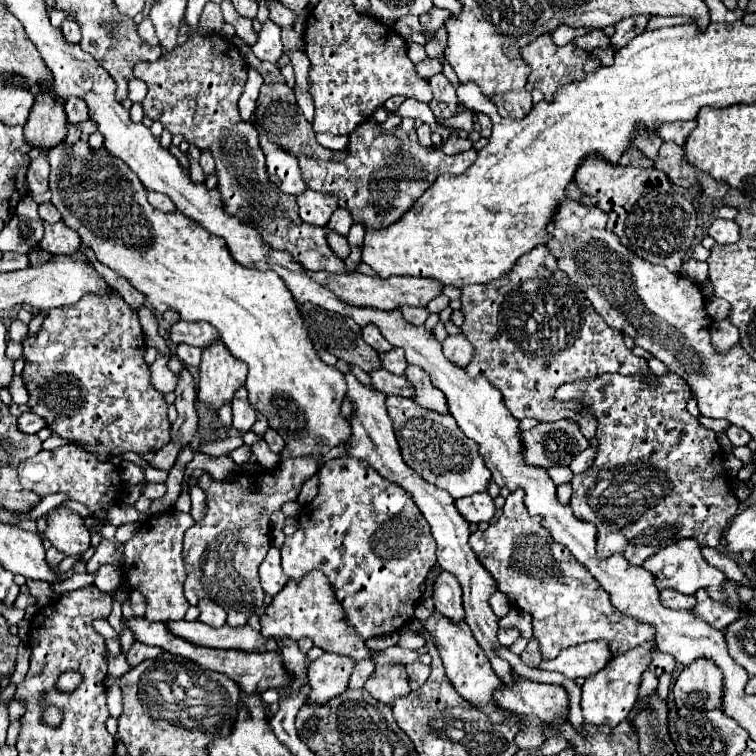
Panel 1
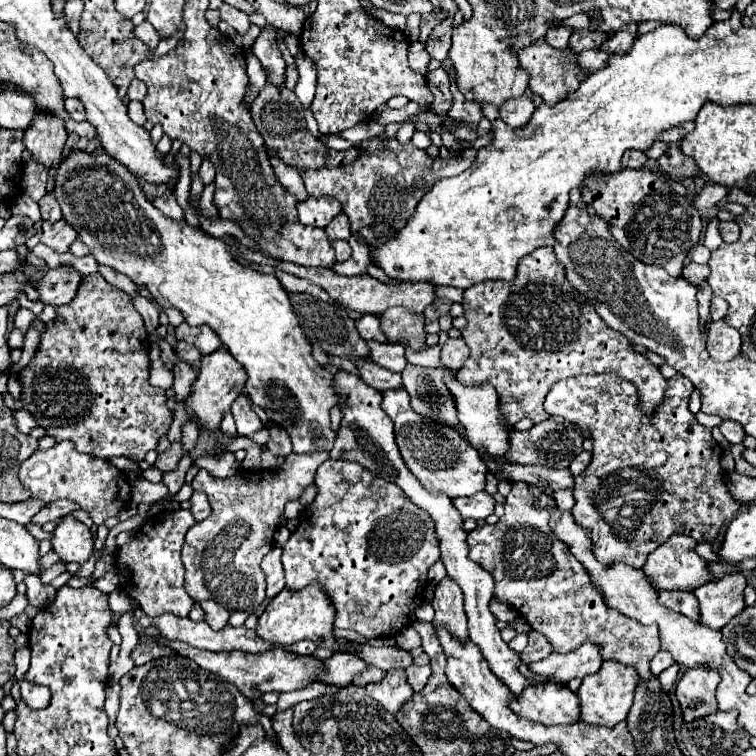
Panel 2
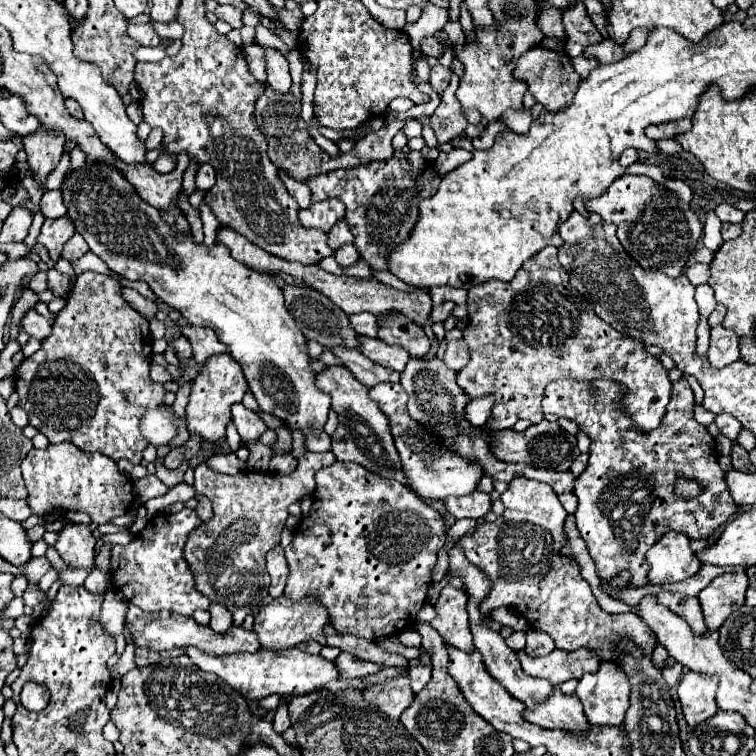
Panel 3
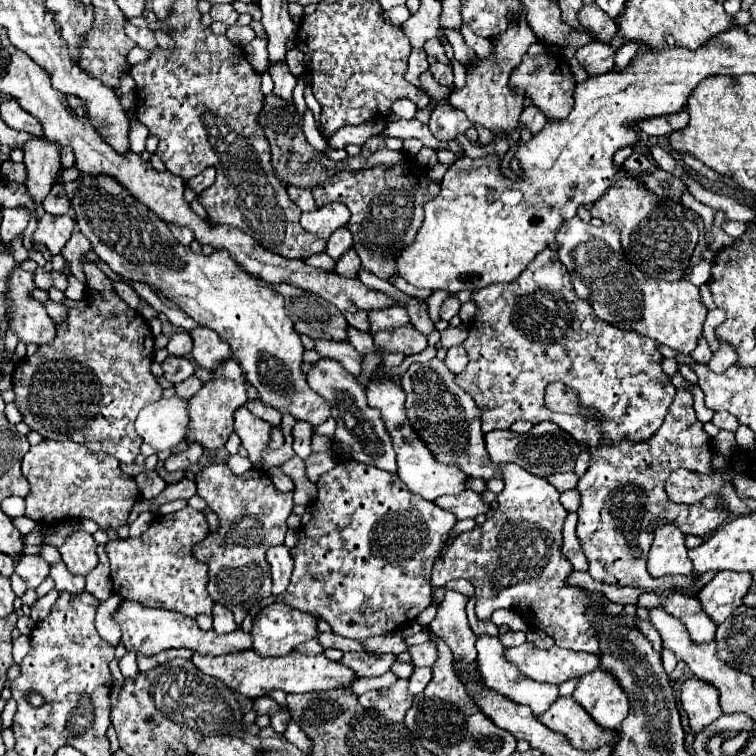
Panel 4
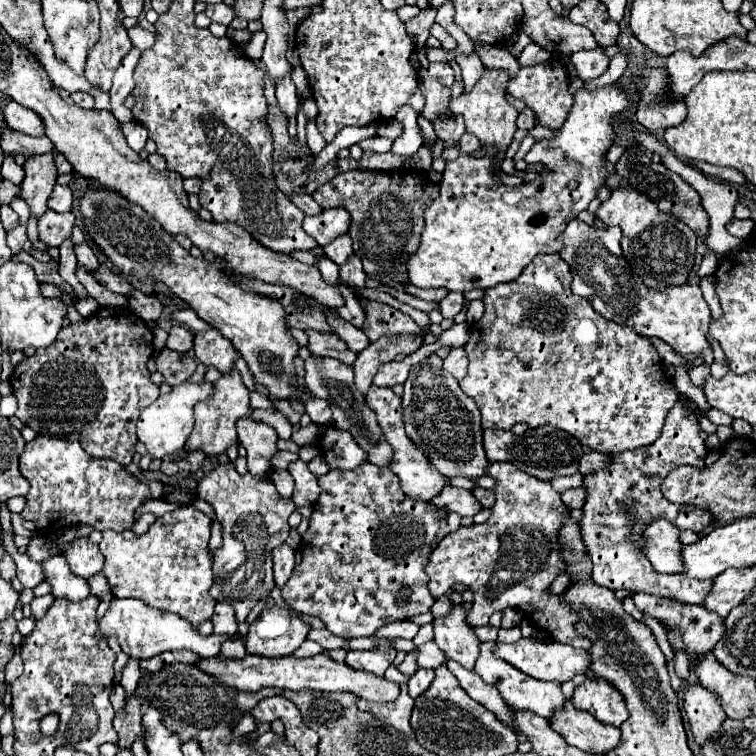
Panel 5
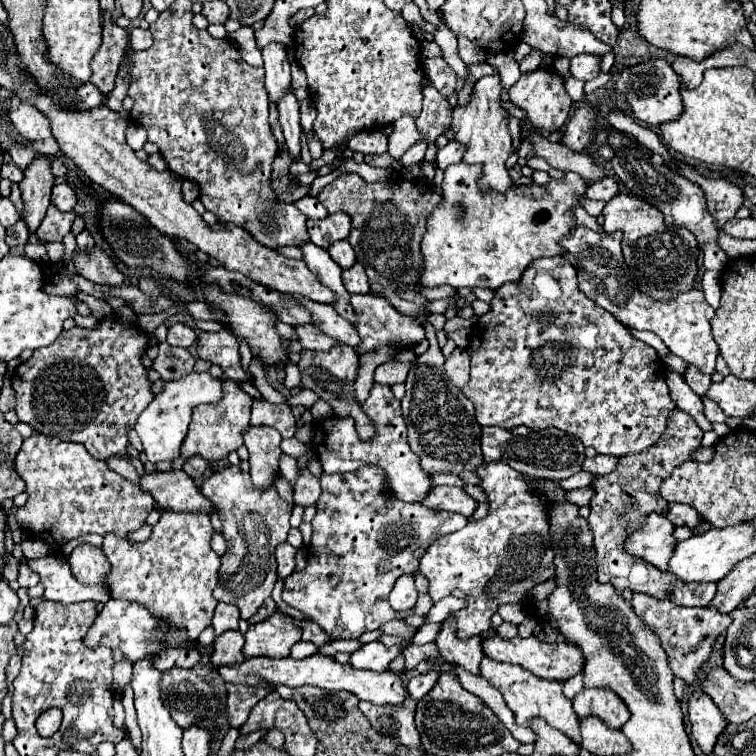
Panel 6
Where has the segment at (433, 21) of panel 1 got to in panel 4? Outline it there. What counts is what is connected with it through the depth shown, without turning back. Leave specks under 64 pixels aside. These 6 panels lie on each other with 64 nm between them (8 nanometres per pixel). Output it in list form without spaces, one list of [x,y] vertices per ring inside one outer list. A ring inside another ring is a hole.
[[[430,39],[428,40],[423,49],[429,56],[434,56],[439,62],[452,66],[451,61],[447,58],[446,54],[444,53],[444,48],[441,42],[438,39]]]

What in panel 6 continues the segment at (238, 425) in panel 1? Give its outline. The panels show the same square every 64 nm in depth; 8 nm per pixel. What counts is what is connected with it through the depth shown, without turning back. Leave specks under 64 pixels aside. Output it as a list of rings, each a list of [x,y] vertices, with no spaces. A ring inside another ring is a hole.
[[[250,426],[250,430],[244,432],[244,446],[250,452],[250,476],[260,490],[274,486],[282,458],[280,442],[280,432],[268,426]]]

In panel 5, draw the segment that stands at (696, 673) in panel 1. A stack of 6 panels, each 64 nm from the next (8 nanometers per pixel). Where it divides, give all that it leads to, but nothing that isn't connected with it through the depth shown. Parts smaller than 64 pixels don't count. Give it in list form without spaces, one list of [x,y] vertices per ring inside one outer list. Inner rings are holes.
[[[692,684],[686,688],[684,710],[688,714],[692,734],[700,746],[704,746],[712,738],[712,732],[720,728],[720,722],[726,720],[718,698],[700,684]]]

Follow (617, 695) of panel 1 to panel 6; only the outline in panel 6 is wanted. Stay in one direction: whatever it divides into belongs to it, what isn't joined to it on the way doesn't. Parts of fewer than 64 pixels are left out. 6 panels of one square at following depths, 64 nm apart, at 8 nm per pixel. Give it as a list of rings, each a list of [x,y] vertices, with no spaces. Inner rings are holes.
[[[584,688],[572,700],[572,704],[574,704],[574,712],[580,718],[594,716],[612,730],[620,730],[622,724],[630,720],[630,710],[626,708],[626,704],[620,700],[620,696],[616,696],[614,692],[608,692],[608,690]]]

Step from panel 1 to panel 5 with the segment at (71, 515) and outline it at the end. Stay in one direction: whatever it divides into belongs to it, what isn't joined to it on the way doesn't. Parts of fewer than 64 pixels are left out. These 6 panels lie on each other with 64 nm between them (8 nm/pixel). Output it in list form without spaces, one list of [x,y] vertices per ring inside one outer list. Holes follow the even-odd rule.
[[[84,538],[74,540],[64,556],[70,564],[70,570],[84,580],[90,580],[92,576],[104,570],[104,556],[100,548]]]

